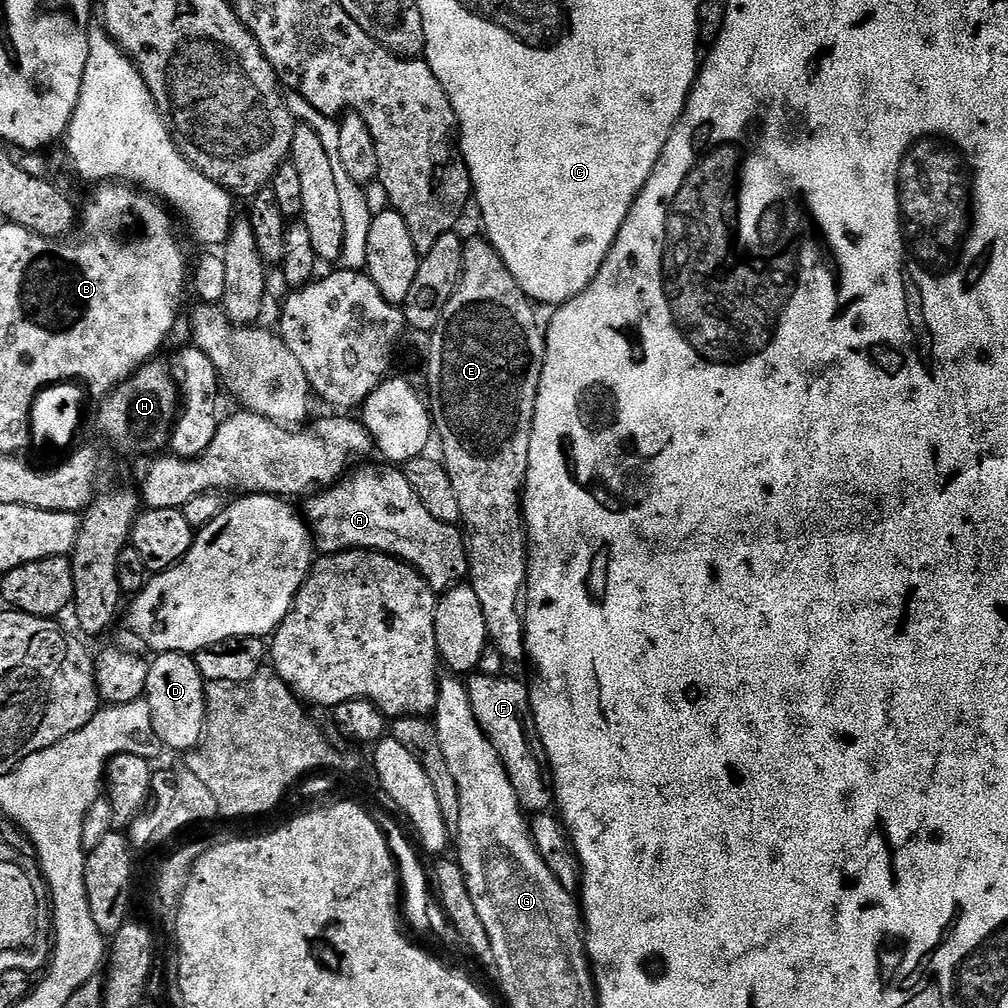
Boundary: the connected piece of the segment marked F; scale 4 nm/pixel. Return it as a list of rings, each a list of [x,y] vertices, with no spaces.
[[[472,674],[467,677],[466,687],[470,698],[470,706],[474,710],[474,718],[480,729],[486,734],[490,746],[494,746],[494,750],[510,778],[510,786],[514,788],[514,794],[518,798],[520,807],[528,814],[547,813],[551,809],[548,807],[553,807],[554,804],[552,770],[548,767],[548,755],[542,746],[542,738],[538,734],[534,722],[529,685],[525,681],[523,684],[520,680],[511,680],[508,674],[498,676]]]

